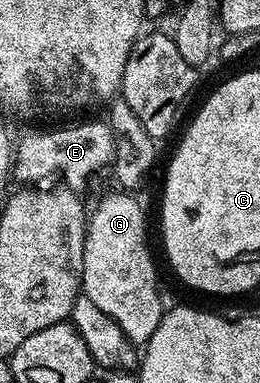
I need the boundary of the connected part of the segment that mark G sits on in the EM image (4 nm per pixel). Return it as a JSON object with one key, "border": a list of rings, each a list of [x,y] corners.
{"border":[[[117,190],[109,196],[104,196],[96,204],[96,209],[91,209],[86,220],[84,230],[84,261],[82,262],[82,294],[94,302],[130,338],[130,342],[143,346],[158,330],[158,322],[164,317],[166,304],[160,301],[160,284],[156,281],[156,264],[152,261],[152,252],[148,249],[148,224],[144,221],[144,208],[128,196],[127,191]]]}

